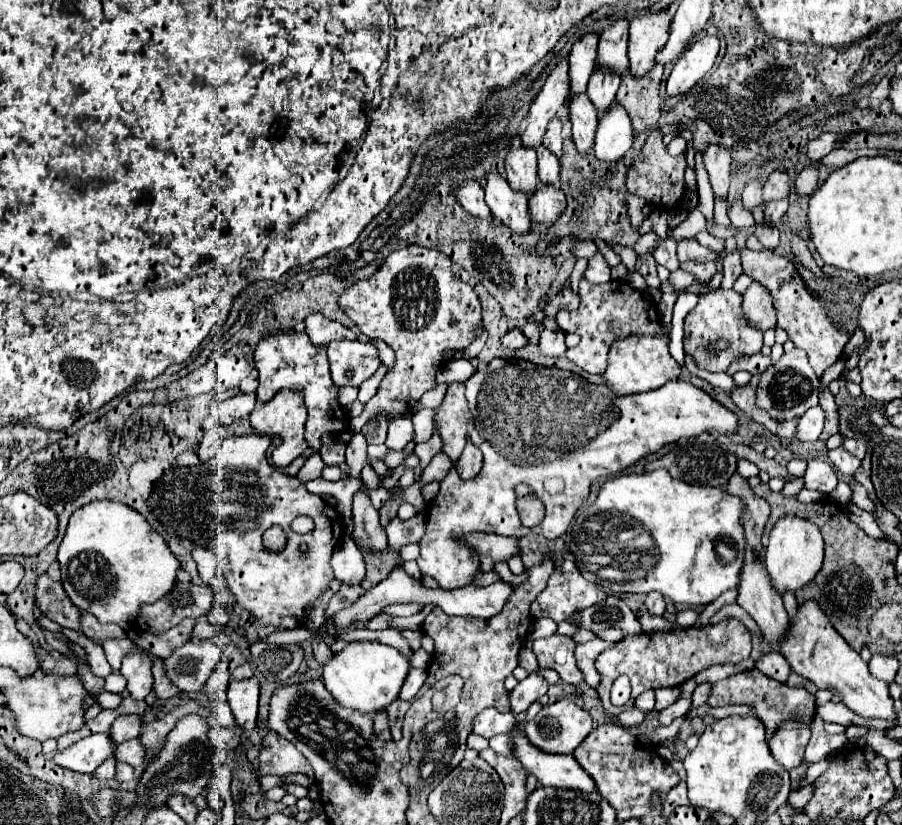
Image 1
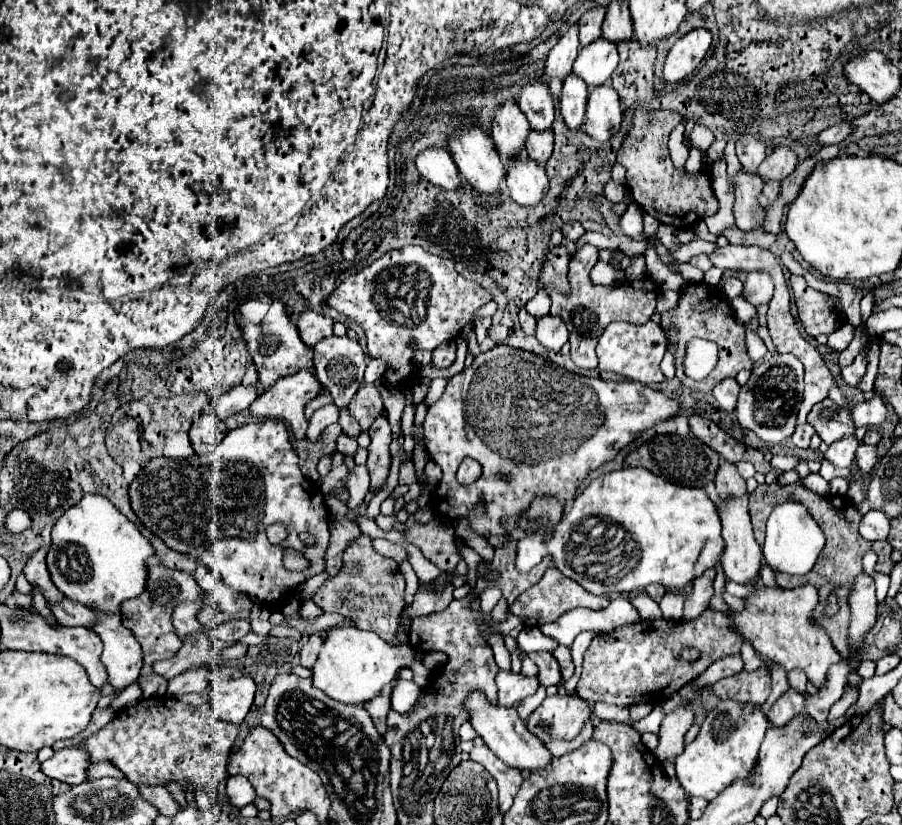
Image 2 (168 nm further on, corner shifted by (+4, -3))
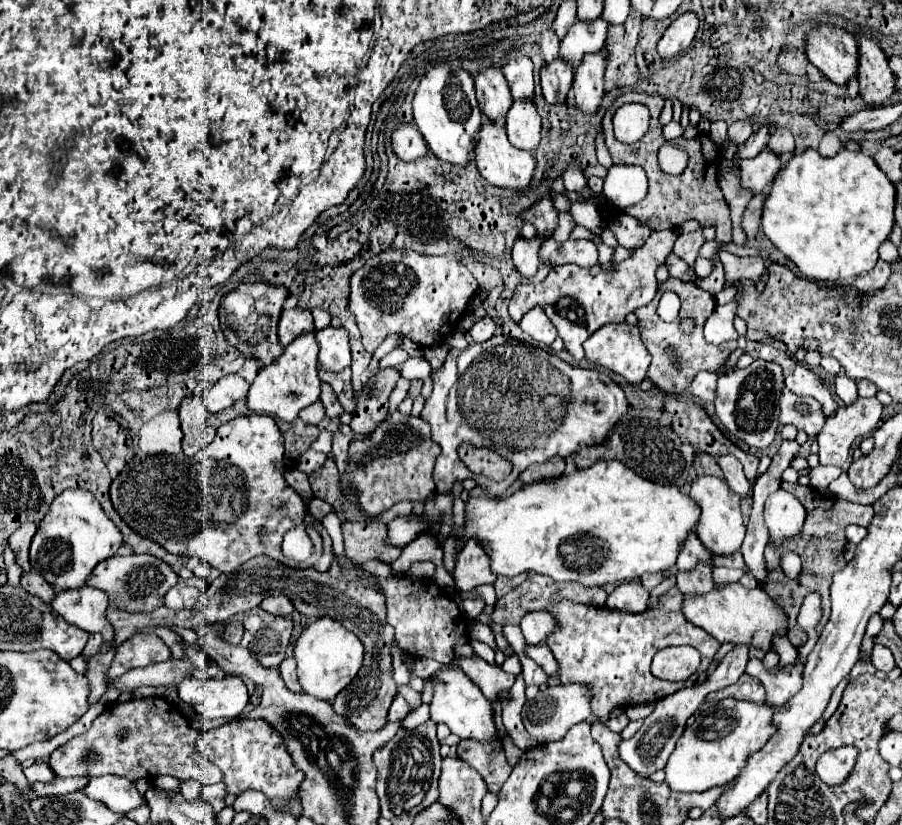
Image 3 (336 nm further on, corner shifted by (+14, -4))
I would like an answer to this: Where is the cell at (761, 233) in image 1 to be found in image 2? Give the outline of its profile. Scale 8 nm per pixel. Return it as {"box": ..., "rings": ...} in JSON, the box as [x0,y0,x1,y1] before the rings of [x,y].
{"box":[734,172,764,232],"rings":[[[746,172],[736,176],[734,218],[736,218],[736,226],[744,232],[762,228],[764,224],[764,208],[758,206],[760,190],[762,190],[760,176],[750,176]]]}

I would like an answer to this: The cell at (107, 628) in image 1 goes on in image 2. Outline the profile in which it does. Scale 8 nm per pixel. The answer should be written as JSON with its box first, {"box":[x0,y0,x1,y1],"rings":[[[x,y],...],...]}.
{"box":[50,598,96,628],"rings":[[[64,598],[60,604],[50,606],[50,610],[54,612],[56,620],[62,626],[84,626],[84,628],[92,628],[96,624],[96,614],[92,614],[90,608],[72,602],[68,598]]]}

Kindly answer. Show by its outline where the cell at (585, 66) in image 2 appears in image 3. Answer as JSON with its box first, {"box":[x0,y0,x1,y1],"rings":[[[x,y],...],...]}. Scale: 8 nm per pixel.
{"box":[560,17,608,67],"rings":[[[602,17],[592,21],[576,19],[566,37],[560,41],[560,59],[578,67],[586,53],[596,53],[604,47],[606,27],[608,23]]]}

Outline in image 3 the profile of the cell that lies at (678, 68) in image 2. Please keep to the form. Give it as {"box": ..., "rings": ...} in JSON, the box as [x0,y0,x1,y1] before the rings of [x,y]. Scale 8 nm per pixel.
{"box":[658,11,698,59],"rings":[[[692,11],[682,13],[676,17],[670,27],[664,31],[660,43],[658,43],[658,53],[664,59],[670,59],[682,51],[682,47],[688,47],[698,31],[698,17]]]}

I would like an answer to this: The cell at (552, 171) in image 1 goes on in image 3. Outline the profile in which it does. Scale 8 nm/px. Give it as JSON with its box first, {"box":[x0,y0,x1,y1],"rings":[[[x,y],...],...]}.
{"box":[506,99,540,151],"rings":[[[518,99],[512,103],[506,115],[508,139],[518,149],[534,151],[540,143],[540,115],[534,103],[526,103],[526,99]]]}

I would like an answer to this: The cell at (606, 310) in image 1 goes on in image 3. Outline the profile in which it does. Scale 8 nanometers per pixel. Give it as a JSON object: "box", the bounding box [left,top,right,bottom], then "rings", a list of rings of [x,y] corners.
{"box":[508,231,678,359],"rings":[[[654,231],[648,241],[640,247],[634,249],[632,255],[616,263],[612,269],[604,271],[600,265],[592,267],[578,267],[574,263],[560,265],[550,275],[546,281],[540,285],[528,287],[528,285],[518,285],[514,289],[514,295],[510,299],[508,311],[511,318],[519,323],[526,311],[532,307],[542,307],[548,319],[556,325],[558,335],[564,339],[566,349],[574,355],[574,359],[584,359],[582,343],[602,325],[606,323],[622,323],[628,313],[634,313],[638,307],[648,305],[656,291],[658,291],[658,281],[656,281],[656,269],[666,261],[666,255],[672,251],[674,239],[678,237],[678,231]]]}

